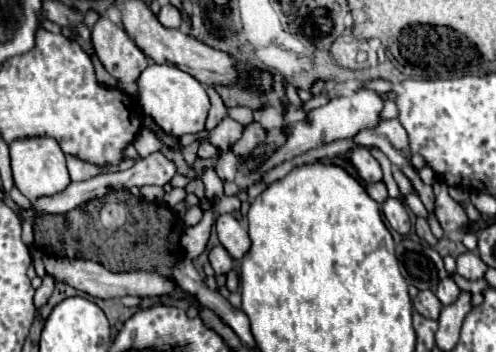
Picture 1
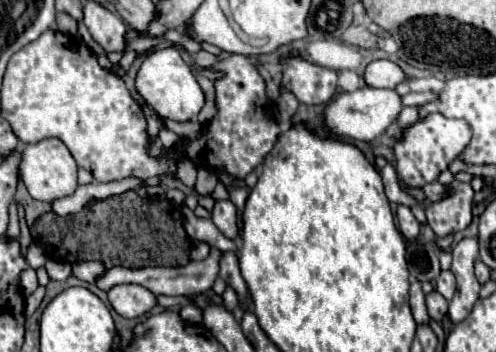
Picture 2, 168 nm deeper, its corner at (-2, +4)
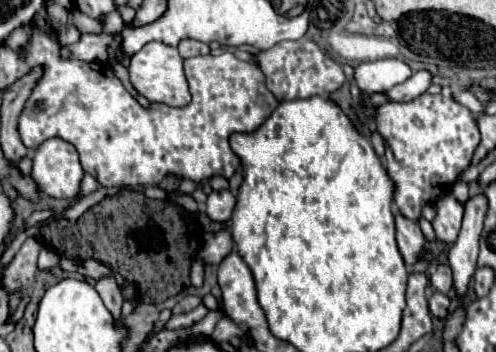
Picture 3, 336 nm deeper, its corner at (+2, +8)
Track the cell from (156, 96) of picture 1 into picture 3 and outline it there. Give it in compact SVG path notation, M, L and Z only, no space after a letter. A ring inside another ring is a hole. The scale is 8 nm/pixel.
M148 42L140 52L136 52L130 58L130 66L128 66L130 82L150 102L160 102L160 104L182 108L190 102L190 92L188 92L188 82L184 76L182 62L184 60L180 58L176 48L162 42Z

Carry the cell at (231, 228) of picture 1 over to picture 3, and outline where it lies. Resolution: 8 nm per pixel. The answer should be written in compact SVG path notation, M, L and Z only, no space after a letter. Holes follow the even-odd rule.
M230 190L212 192L206 200L206 214L214 222L228 222L234 210L236 198L230 194Z

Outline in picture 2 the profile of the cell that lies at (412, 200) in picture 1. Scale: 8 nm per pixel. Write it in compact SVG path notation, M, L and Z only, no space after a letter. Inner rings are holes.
M468 182L456 184L452 196L432 204L426 204L426 218L428 226L436 232L436 236L444 238L448 234L464 230L472 220L472 204L474 204L474 190Z

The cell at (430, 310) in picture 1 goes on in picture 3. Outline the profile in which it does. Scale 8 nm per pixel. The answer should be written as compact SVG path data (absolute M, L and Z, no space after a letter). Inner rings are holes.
M434 292L434 294L430 296L428 304L430 304L430 312L432 312L436 318L446 318L446 314L448 314L448 306L450 306L450 300L448 300L446 294L442 294L442 292Z

